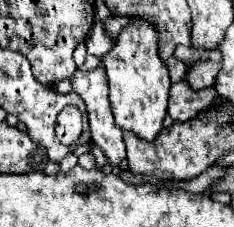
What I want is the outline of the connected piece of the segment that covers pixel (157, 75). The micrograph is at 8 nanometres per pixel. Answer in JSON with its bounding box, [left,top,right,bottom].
[104,19,170,141]

